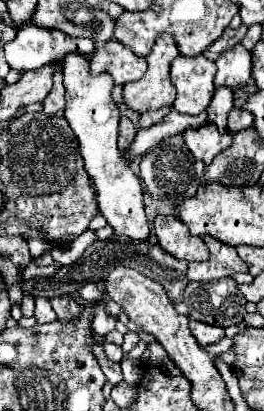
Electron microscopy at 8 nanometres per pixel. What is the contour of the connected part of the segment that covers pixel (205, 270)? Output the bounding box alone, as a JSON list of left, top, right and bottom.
[188,235,246,281]

